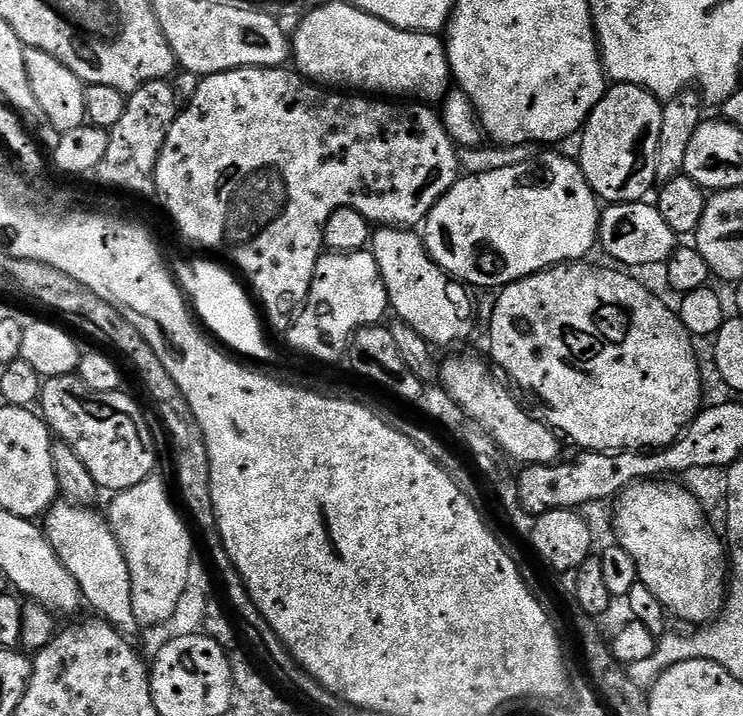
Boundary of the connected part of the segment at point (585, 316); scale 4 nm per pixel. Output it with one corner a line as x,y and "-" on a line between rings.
573,262
570,264
557,264
554,268
547,268
545,272
535,272
532,276
522,278
518,282
513,284
506,284
503,288
499,289
498,295
496,296
496,305
494,306
494,314
492,315
490,323
487,325
488,328
488,340
492,343
492,356
496,359
495,367
505,372
514,383
520,388
529,388
546,407
552,411
552,420
550,424
553,429
559,430
565,437
569,436
574,443
580,447
580,450
587,450
589,452
623,452
625,450
659,450
661,448
668,447
669,444
679,440
684,435
685,428
692,423
692,420
696,417
697,412
701,411
702,408
702,393
700,390
700,374
702,371
702,365
700,360
696,357
696,348
694,345
694,337
689,334
686,330
686,326
680,321
679,315
675,311
672,312
647,288
644,284
639,284
635,280
635,275
629,274
624,270
617,270
615,267
612,268
595,268
594,265
588,264
589,262

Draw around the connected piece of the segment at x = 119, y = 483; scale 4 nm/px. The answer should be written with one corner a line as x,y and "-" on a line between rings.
76,374
49,376
43,381
38,401
44,423
82,458
82,466
90,470
97,489
105,488
108,494
130,490
157,471
156,444
148,420
126,392
95,392

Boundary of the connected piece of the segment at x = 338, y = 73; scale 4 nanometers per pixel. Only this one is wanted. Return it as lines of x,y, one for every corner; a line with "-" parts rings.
329,2
326,6
315,8
291,33
290,56
294,64
296,60
295,67
300,75
317,85
331,86
336,90
355,90
360,94
379,94
384,98
412,96
408,98
416,102
440,102
453,83
452,68
448,65
448,49
439,35
395,28
376,16
366,14
350,2

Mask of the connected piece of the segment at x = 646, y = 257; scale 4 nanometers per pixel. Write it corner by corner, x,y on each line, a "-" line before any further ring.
648,203
608,204
600,214
599,247
604,247
606,255
613,256
617,265
628,270
648,268
651,264
667,265
668,259
676,253
678,247
676,232
662,218
657,205

